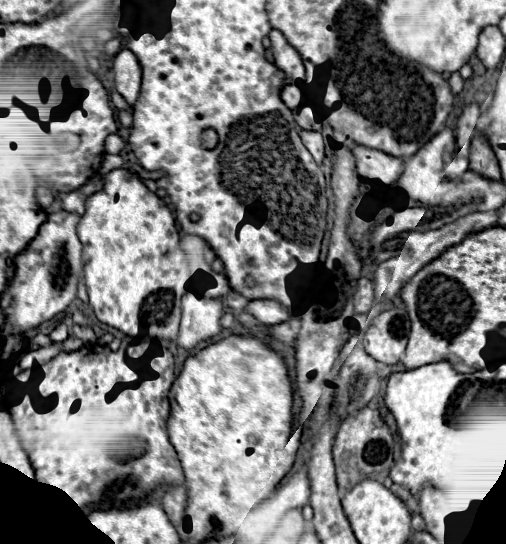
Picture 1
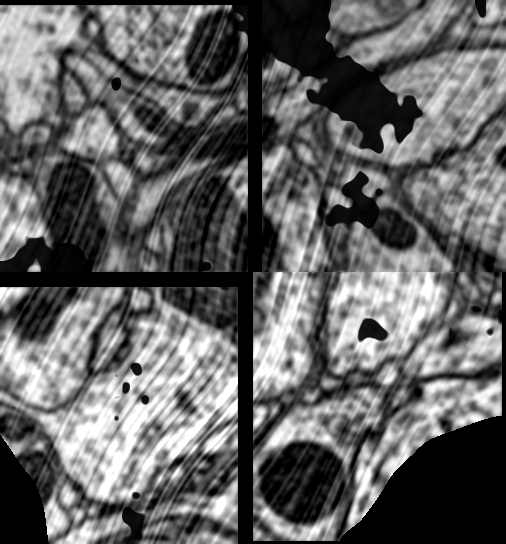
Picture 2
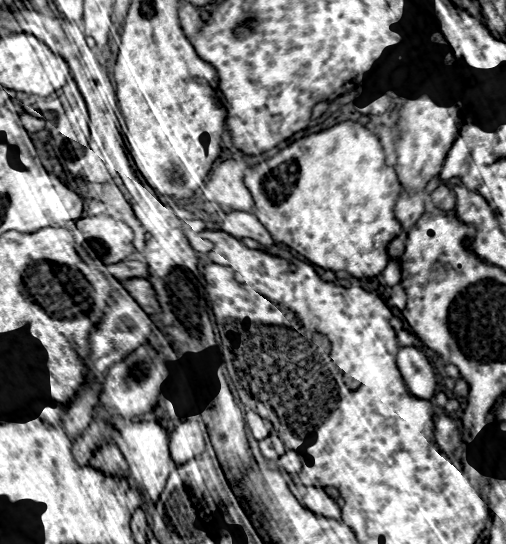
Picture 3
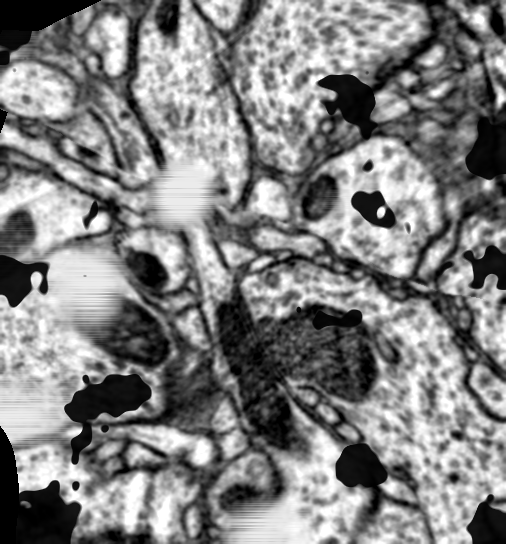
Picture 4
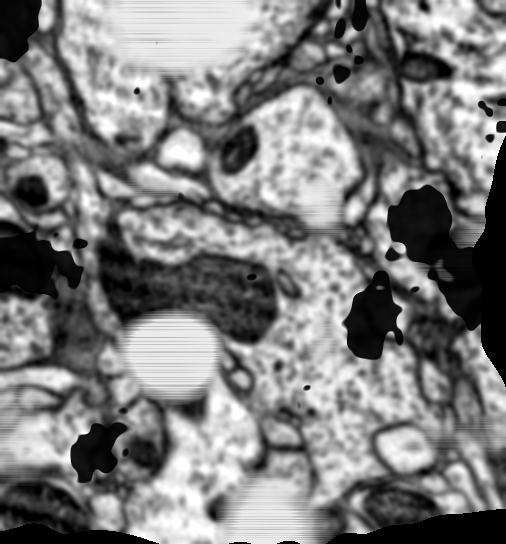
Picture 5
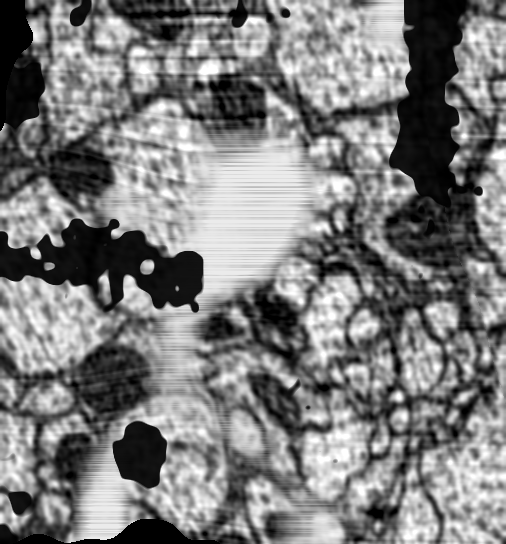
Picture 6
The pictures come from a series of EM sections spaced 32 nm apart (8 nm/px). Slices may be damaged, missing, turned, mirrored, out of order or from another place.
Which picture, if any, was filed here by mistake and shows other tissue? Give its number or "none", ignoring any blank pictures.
6

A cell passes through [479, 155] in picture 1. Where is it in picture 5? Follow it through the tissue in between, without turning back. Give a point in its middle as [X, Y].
[31, 399]

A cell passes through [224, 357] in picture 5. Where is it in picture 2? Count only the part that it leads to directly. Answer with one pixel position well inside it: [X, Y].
[148, 263]

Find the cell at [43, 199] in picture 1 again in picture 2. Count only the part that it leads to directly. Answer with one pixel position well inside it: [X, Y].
[401, 396]

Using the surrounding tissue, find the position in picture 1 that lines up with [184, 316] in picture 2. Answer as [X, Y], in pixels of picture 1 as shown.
[256, 108]

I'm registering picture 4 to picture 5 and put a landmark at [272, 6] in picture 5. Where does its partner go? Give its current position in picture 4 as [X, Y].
[335, 50]

